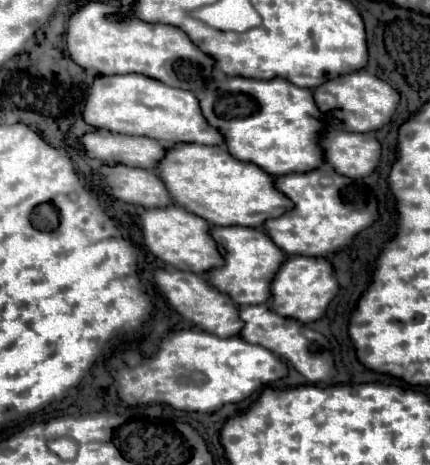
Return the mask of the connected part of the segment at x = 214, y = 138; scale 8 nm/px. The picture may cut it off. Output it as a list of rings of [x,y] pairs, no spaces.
[[[96,75],[94,83],[88,89],[82,117],[88,125],[96,129],[124,135],[142,135],[156,141],[166,141],[164,145],[218,145],[222,141],[218,129],[212,129],[204,121],[192,91],[164,85],[162,81],[156,81],[146,75]]]

